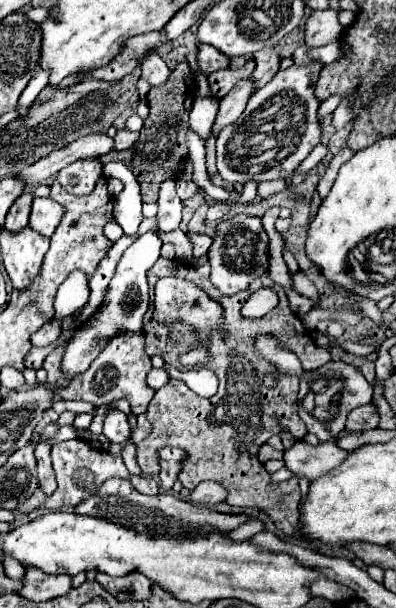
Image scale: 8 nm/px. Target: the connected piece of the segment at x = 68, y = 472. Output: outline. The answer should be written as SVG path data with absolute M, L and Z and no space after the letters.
M70 439L70 441L62 441L62 443L52 445L52 463L54 463L54 471L56 471L58 489L42 505L46 509L50 509L50 511L58 511L62 507L76 507L76 505L80 505L90 495L94 495L104 481L108 481L112 477L128 479L144 495L156 495L158 493L158 483L152 477L130 475L120 455L112 455L108 451L98 451L98 449L90 447L90 443L86 443L84 439Z

